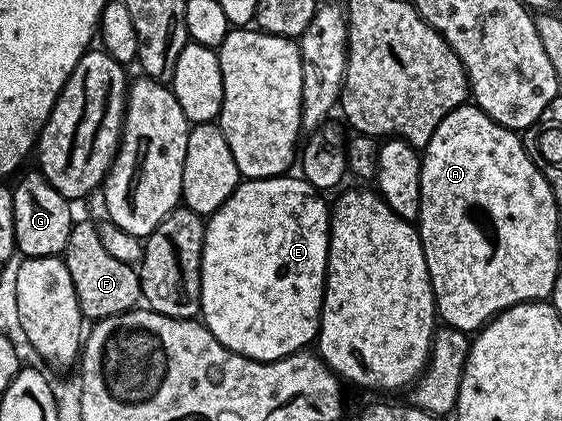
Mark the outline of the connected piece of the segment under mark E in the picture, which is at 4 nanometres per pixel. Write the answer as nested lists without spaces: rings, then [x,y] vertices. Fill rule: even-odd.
[[[282,175],[280,177],[262,177],[260,179],[245,179],[237,186],[233,194],[228,197],[224,203],[218,207],[213,213],[208,214],[205,221],[205,238],[203,239],[203,255],[201,256],[201,311],[199,314],[200,320],[209,328],[211,335],[215,335],[215,339],[219,339],[219,343],[223,343],[225,349],[230,349],[232,353],[238,353],[244,357],[250,357],[256,361],[278,361],[281,357],[286,357],[292,353],[304,350],[305,345],[314,340],[317,335],[317,328],[321,325],[321,304],[325,298],[325,268],[329,262],[329,215],[331,212],[330,206],[325,205],[322,194],[311,183],[307,183],[305,178],[300,175]]]

